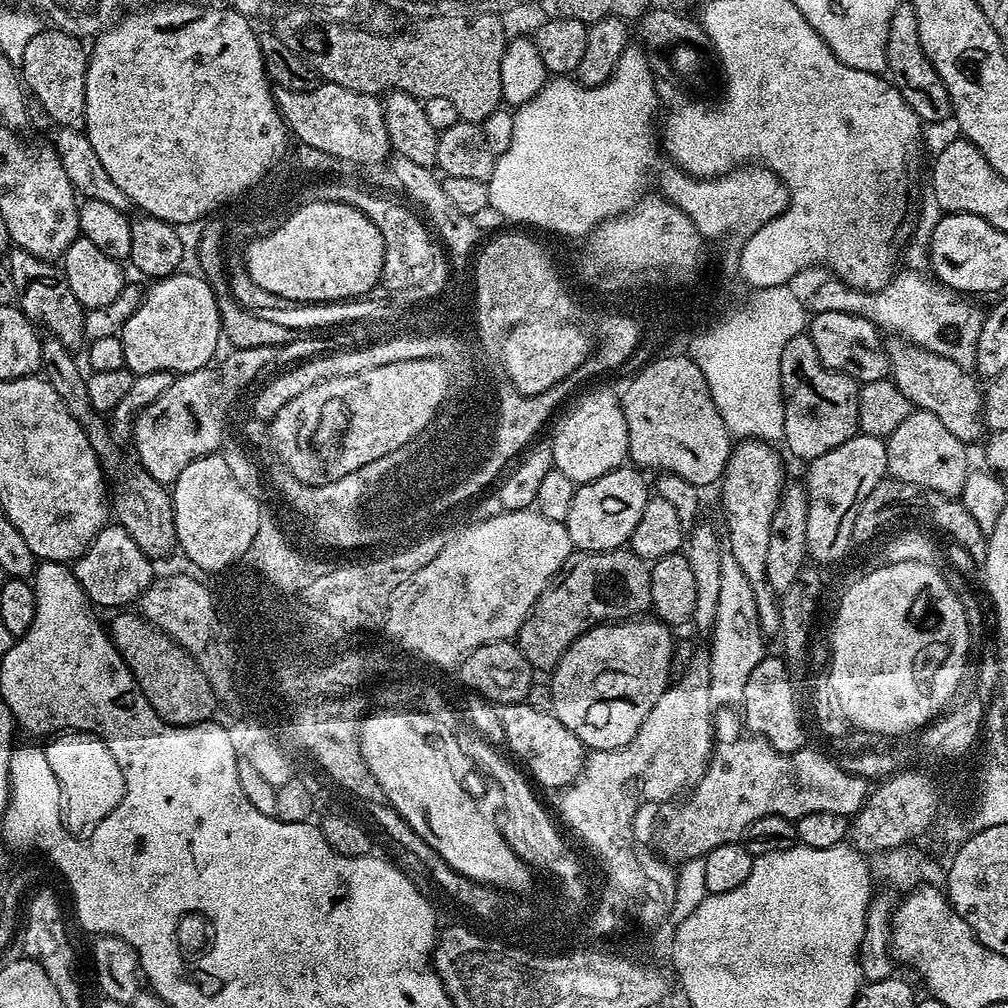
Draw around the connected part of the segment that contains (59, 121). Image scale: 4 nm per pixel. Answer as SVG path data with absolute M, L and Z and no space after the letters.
M48 26L38 32L26 45L22 80L27 91L42 102L53 125L60 128L85 127L86 74L89 53L81 41L70 33Z

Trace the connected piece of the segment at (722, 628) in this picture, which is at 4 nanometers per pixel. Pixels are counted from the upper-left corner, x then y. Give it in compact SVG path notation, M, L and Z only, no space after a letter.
M731 554L721 555L722 590L718 590L718 614L712 634L710 647L710 694L716 706L732 706L743 701L746 690L746 678L750 678L750 670L758 666L766 655L764 643L766 637L758 622L758 606L754 606L754 590L752 583L742 572L742 566Z

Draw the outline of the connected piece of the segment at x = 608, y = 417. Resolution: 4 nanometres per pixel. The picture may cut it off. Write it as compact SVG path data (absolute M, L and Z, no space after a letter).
M604 388L586 393L557 422L550 439L554 467L562 470L562 474L576 481L577 485L588 484L602 478L607 472L613 472L625 463L628 454L628 431L621 397Z

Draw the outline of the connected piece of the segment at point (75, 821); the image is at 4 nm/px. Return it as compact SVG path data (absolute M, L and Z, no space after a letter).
M68 732L57 735L53 740L56 740L53 744L45 743L43 750L50 762L50 770L54 770L58 778L61 793L66 797L62 808L66 813L67 827L76 834L87 833L98 826L98 822L102 822L102 818L106 818L106 814L118 806L118 802L122 802L122 770L114 754L110 754L99 736L86 732Z

